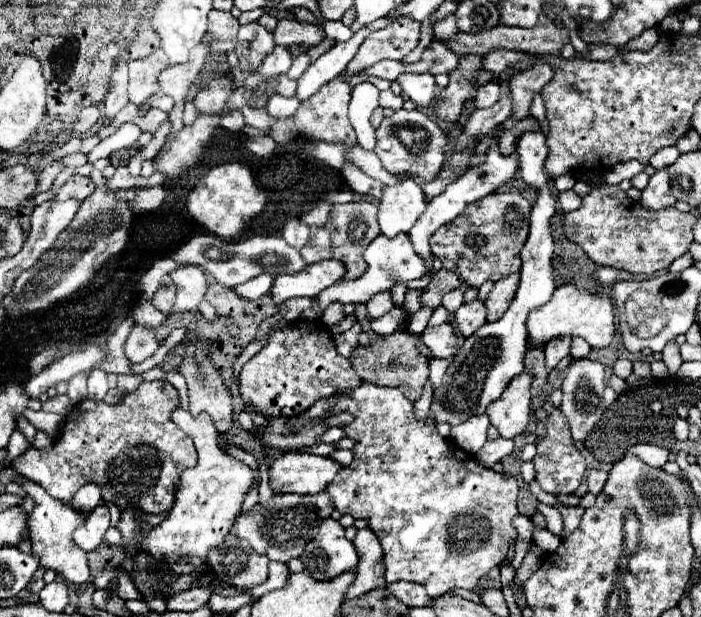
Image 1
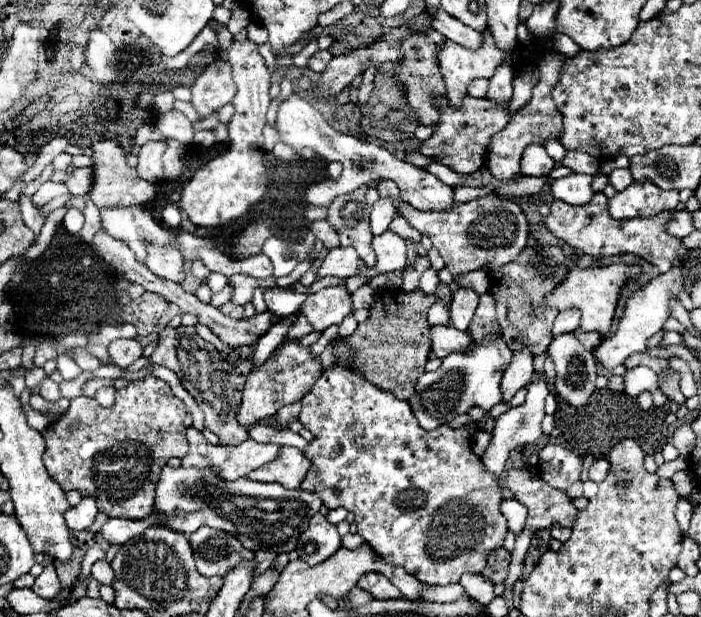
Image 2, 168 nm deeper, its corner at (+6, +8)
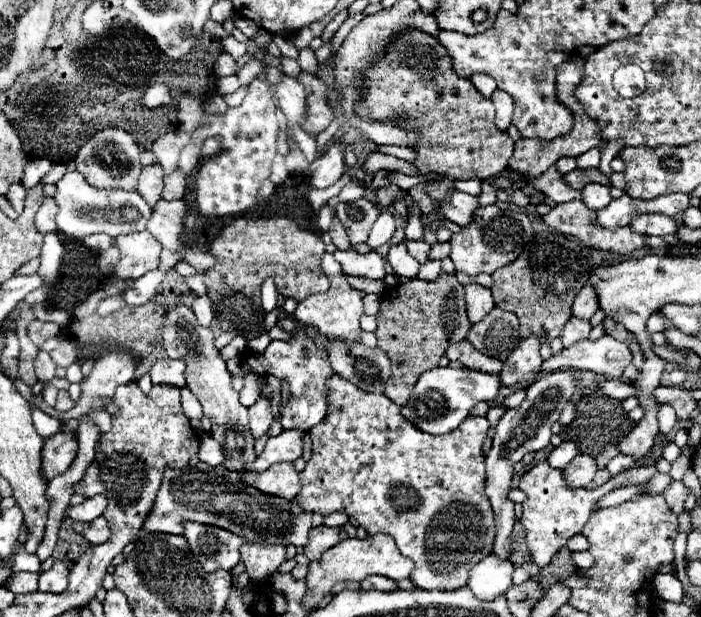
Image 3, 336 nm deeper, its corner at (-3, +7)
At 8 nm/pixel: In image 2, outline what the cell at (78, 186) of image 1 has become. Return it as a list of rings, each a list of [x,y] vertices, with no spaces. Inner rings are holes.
[[[45,182],[45,184],[37,190],[37,194],[31,196],[31,200],[33,200],[33,206],[41,206],[41,204],[49,203],[55,196],[63,196],[63,194],[67,194],[67,192],[69,192],[69,190],[67,190],[65,184]]]

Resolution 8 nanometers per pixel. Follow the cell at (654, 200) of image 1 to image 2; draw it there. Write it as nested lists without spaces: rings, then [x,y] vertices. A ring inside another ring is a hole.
[[[631,184],[631,188],[617,192],[613,198],[609,198],[609,216],[615,220],[623,218],[649,218],[657,216],[665,210],[675,210],[679,204],[679,192],[665,192],[661,188],[655,188],[655,184]]]

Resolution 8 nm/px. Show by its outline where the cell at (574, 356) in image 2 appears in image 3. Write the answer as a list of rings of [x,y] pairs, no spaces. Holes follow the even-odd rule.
[[[570,319],[562,331],[562,345],[568,347],[568,345],[574,345],[582,339],[588,339],[588,333],[590,333],[592,325],[590,321],[582,321],[582,319]]]

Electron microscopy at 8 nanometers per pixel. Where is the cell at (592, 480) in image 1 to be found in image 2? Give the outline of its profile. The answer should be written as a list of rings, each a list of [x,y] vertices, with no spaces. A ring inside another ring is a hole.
[[[605,458],[597,460],[597,462],[591,466],[591,470],[589,470],[589,478],[591,478],[593,482],[601,482],[607,474],[609,474],[609,462],[607,462]]]

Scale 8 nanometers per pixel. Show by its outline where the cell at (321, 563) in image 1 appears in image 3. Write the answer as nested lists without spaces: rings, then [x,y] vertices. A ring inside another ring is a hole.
[[[318,525],[318,527],[310,529],[308,537],[310,537],[310,541],[304,547],[304,555],[310,561],[314,561],[314,559],[320,559],[324,551],[328,551],[330,547],[334,547],[340,541],[340,529],[330,529],[326,525]]]

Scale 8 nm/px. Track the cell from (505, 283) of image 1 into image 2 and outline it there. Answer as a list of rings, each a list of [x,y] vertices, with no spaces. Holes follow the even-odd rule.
[[[483,294],[481,302],[477,306],[477,312],[469,324],[469,334],[475,344],[481,344],[483,338],[489,334],[501,334],[499,322],[497,322],[497,312],[495,312],[495,298],[491,294]]]

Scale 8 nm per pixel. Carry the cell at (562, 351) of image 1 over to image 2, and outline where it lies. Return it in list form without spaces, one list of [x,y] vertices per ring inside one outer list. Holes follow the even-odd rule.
[[[569,308],[559,312],[555,326],[553,326],[553,336],[559,336],[563,332],[573,332],[575,328],[579,328],[579,320],[581,320],[581,312],[577,308]]]

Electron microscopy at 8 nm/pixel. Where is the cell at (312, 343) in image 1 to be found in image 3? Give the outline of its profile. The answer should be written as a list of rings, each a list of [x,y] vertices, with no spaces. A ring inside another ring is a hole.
[[[260,395],[252,407],[248,407],[250,415],[250,431],[254,437],[266,435],[270,429],[270,423],[274,419],[272,415],[272,405],[270,405],[270,395]]]

